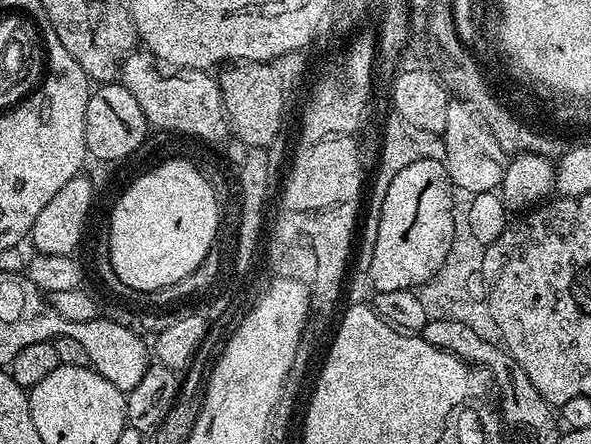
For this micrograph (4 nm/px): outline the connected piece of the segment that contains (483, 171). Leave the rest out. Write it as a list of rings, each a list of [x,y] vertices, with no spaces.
[[[452,102],[448,108],[448,122],[442,135],[445,144],[444,159],[453,185],[469,195],[495,191],[502,184],[508,156],[500,148],[488,126],[466,102]]]

